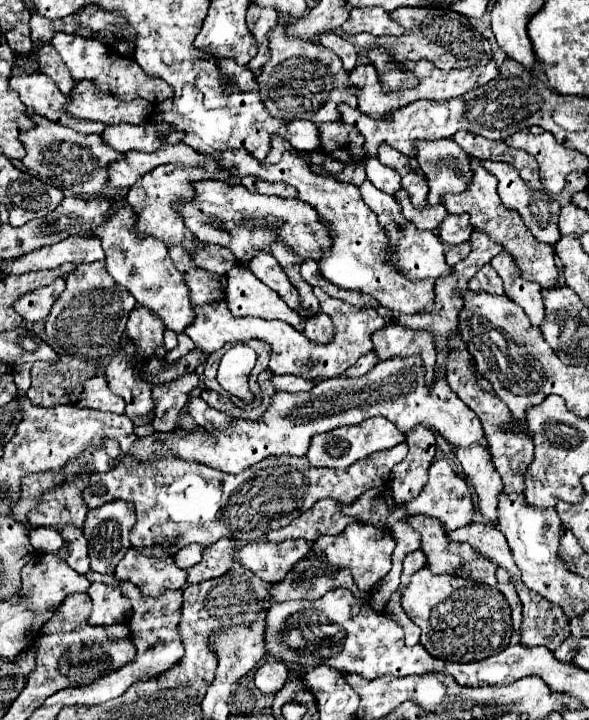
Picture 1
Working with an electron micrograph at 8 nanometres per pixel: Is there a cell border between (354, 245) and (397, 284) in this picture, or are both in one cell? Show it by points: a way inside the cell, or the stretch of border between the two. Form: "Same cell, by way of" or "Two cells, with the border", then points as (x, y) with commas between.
Same cell, by way of (359, 250)

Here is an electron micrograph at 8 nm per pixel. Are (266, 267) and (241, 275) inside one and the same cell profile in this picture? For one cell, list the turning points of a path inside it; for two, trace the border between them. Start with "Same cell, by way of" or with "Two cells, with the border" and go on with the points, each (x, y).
Two cells, with the border (248, 264), (251, 272), (263, 284), (274, 290), (291, 310), (297, 311), (299, 316), (302, 316), (302, 319), (304, 319)

